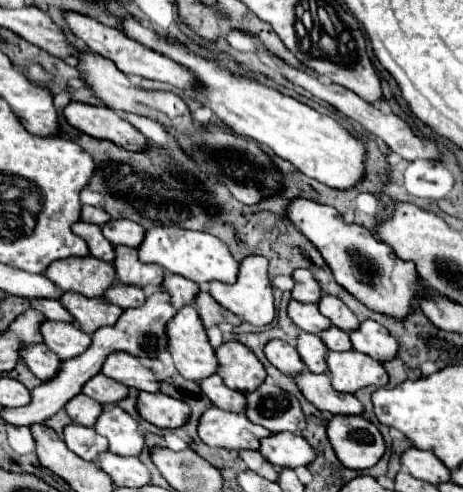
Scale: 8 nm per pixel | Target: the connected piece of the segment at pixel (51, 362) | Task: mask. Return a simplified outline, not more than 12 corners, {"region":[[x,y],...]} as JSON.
{"region":[[45,344],[21,350],[27,368],[41,380],[51,380],[61,360]]}

